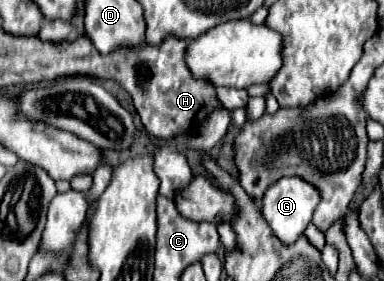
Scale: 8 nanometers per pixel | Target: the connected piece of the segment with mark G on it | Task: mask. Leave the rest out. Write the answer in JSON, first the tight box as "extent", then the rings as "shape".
{"extent":[263,177,321,243],"shape":[[[283,177],[279,181],[275,181],[263,195],[263,215],[267,219],[267,223],[271,225],[273,233],[283,241],[283,243],[293,243],[295,239],[299,239],[303,235],[303,231],[307,229],[307,225],[313,219],[313,213],[317,209],[317,205],[321,203],[321,193],[317,187],[313,187],[311,183],[307,183],[301,177]]]}

